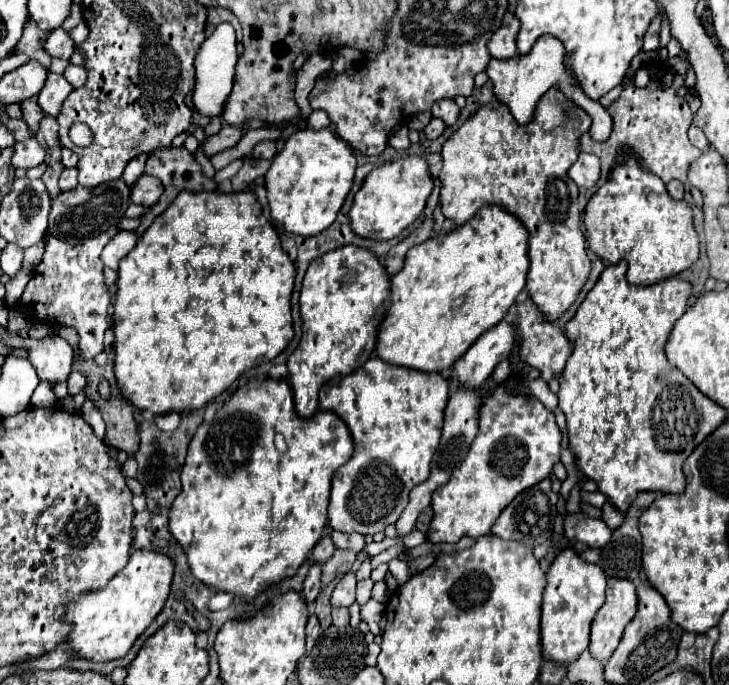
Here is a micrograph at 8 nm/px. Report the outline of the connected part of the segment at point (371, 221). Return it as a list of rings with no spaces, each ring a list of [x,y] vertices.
[[[420,156],[400,158],[396,162],[372,170],[366,176],[362,188],[354,196],[354,204],[348,214],[350,228],[360,238],[372,238],[372,240],[392,240],[400,236],[402,230],[406,230],[422,216],[432,186],[434,184],[432,184],[428,164]]]

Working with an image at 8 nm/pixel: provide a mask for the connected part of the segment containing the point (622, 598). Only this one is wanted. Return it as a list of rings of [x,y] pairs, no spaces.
[[[610,578],[606,590],[606,602],[596,612],[592,620],[592,634],[590,634],[590,654],[606,664],[620,638],[624,634],[626,624],[636,616],[638,610],[638,596],[636,586],[630,580]]]

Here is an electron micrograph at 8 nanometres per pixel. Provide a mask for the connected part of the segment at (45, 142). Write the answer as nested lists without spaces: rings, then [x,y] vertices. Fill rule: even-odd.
[[[44,116],[40,122],[40,130],[36,134],[36,140],[40,142],[42,148],[46,148],[46,166],[48,166],[48,176],[42,176],[42,182],[46,184],[50,196],[58,196],[58,178],[64,170],[64,164],[60,162],[60,140],[58,140],[58,122],[56,118]]]

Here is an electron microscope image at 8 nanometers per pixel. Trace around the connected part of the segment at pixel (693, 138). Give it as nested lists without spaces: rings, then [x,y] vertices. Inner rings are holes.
[[[690,126],[690,130],[688,130],[688,138],[690,138],[690,142],[692,142],[696,148],[700,148],[700,150],[704,150],[704,148],[708,146],[706,136],[704,136],[702,130],[698,130],[696,126]]]

